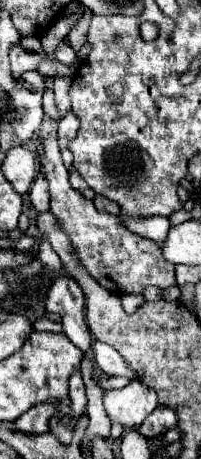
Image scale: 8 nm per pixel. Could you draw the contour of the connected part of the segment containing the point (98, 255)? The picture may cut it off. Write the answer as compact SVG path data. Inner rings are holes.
M45 115L41 121L37 141L43 145L43 149L37 153L37 159L39 159L39 173L45 175L49 185L51 213L57 217L57 221L69 235L71 245L79 255L79 261L91 273L91 277L95 277L101 287L117 295L141 293L147 285L157 287L175 285L173 283L175 265L163 259L161 249L155 241L127 231L117 215L97 211L93 201L87 201L79 191L71 187L69 173L61 161L61 151L57 145L57 121L51 119L49 115Z

